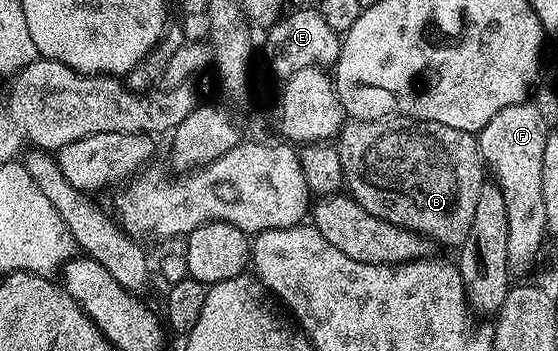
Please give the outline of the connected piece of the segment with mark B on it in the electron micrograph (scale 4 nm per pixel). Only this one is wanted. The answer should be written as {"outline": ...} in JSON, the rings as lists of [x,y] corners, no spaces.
{"outline":[[[385,117],[382,121],[357,121],[352,119],[345,124],[338,134],[338,150],[341,155],[344,184],[347,192],[367,213],[374,215],[378,219],[386,219],[390,223],[403,228],[413,229],[421,237],[432,243],[437,241],[440,245],[459,247],[468,240],[470,227],[474,227],[474,211],[478,211],[478,195],[482,191],[484,184],[486,184],[486,166],[483,157],[480,156],[479,140],[473,134],[466,131],[458,131],[458,127],[446,127],[446,123],[416,121],[412,117]]]}

